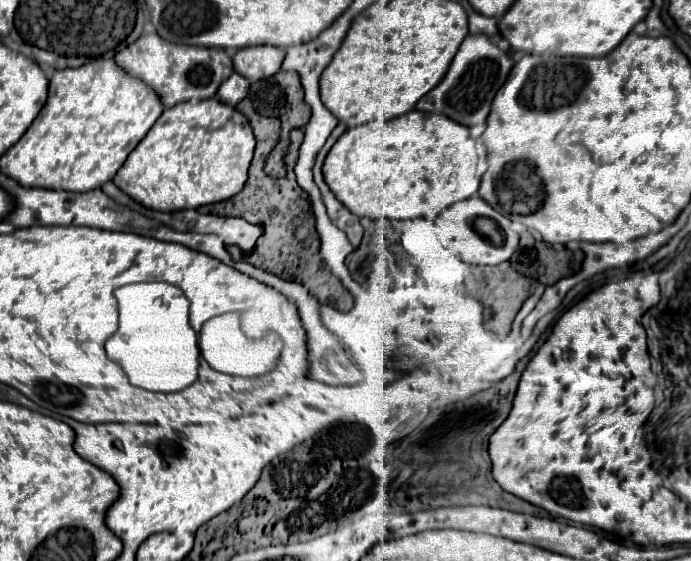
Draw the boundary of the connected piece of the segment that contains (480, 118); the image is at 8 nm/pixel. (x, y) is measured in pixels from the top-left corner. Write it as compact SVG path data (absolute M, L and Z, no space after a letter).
M483 33L467 35L465 41L461 43L445 79L431 93L421 97L415 105L415 109L443 113L443 115L451 117L453 121L459 121L461 125L467 125L467 127L485 123L489 109L491 109L491 101L493 101L495 93L499 91L499 87L505 83L513 65L515 65L515 61L513 61L511 53L499 49L487 35L483 35Z

